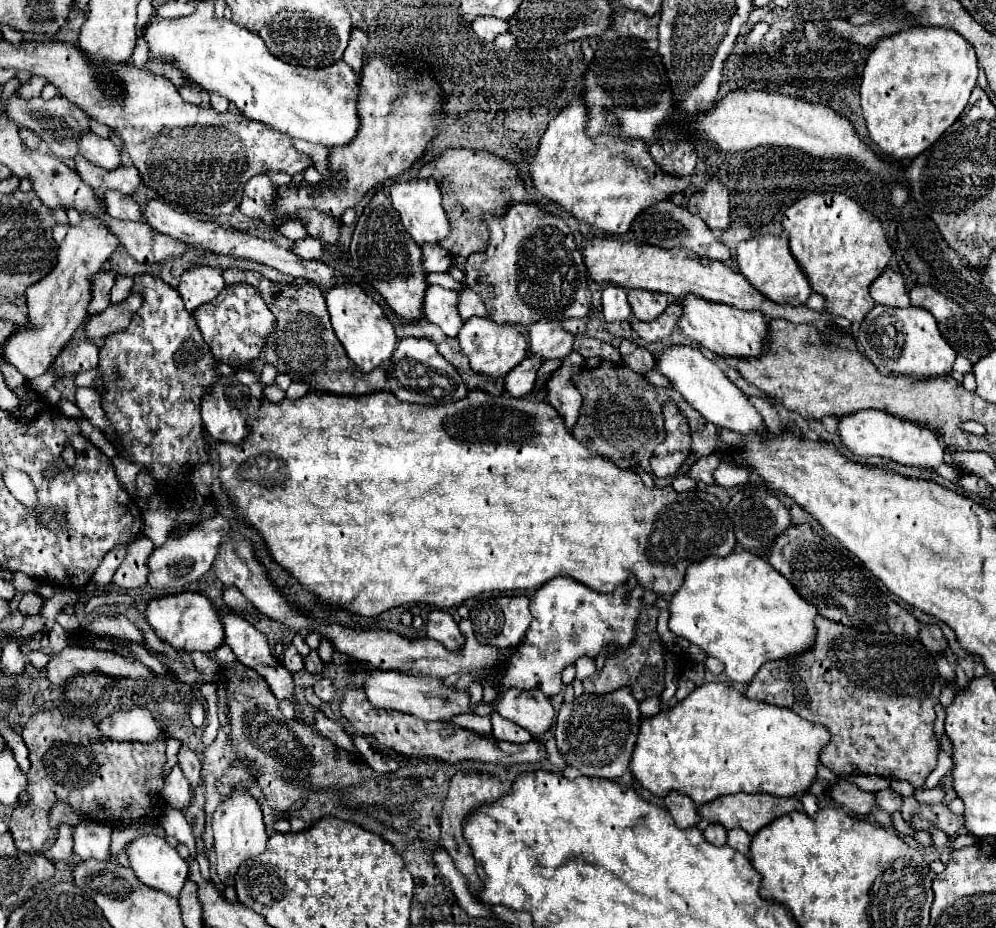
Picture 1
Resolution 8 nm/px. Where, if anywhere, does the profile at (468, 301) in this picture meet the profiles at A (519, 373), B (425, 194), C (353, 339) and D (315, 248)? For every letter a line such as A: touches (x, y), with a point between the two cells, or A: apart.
A: apart
B: apart
C: apart
D: apart

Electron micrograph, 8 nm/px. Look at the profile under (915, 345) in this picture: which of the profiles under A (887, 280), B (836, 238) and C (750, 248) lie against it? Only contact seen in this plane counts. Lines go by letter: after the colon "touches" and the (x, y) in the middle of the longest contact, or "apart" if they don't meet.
A: touches (892, 306)
B: touches (867, 314)
C: apart

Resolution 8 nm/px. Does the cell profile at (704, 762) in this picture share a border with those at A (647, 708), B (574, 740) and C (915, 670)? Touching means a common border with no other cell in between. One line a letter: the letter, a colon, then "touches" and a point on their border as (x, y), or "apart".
A: touches (650, 715)
B: touches (635, 741)
C: touches (797, 715)

